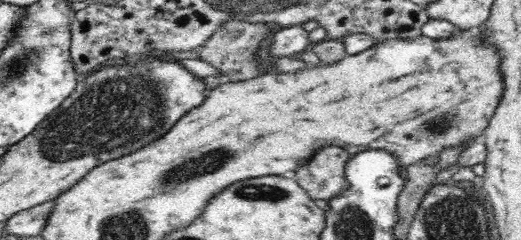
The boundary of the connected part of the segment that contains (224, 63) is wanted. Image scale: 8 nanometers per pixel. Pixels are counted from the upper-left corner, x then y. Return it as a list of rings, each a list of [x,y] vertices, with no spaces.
[[[229,20],[223,24],[222,29],[218,29],[202,47],[197,51],[204,62],[209,62],[211,66],[216,66],[223,72],[221,77],[206,77],[203,81],[208,90],[211,91],[219,84],[248,80],[260,75],[260,64],[254,59],[260,44],[268,38],[268,34],[274,30],[272,23],[248,23],[244,21]]]

